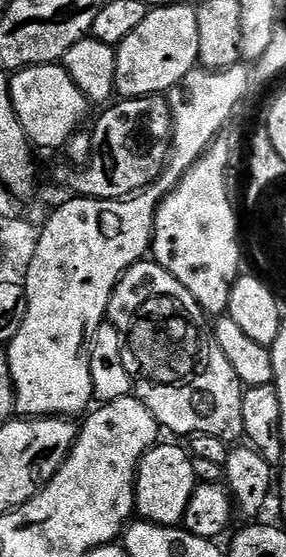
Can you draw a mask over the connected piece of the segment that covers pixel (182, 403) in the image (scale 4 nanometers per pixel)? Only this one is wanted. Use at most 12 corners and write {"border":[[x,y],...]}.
{"border":[[152,260],[115,284],[133,394],[158,427],[245,438],[205,311]]}

